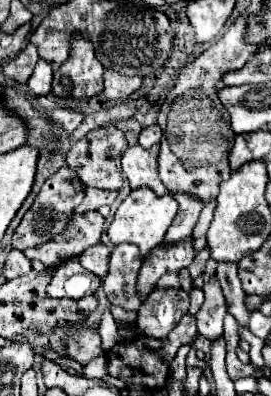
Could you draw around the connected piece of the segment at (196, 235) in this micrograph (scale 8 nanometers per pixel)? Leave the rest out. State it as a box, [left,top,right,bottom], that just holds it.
[193,201,215,253]

